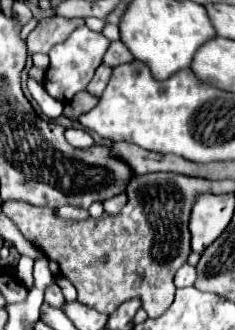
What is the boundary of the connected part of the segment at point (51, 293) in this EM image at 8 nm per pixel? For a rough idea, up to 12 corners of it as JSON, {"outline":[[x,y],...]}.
{"outline":[[51,283],[45,289],[45,301],[61,307],[65,297],[59,285]]}

